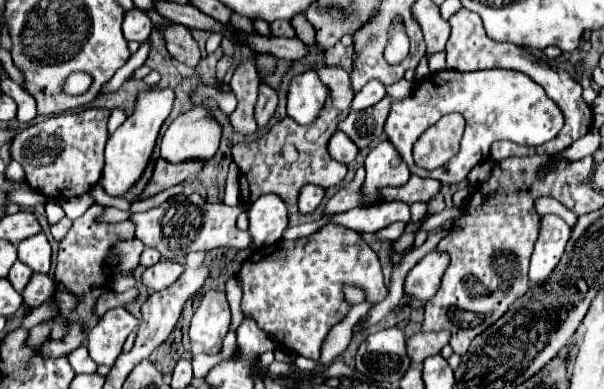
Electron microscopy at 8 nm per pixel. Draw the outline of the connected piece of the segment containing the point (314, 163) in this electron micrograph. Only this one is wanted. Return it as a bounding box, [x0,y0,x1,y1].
[233,66,353,212]

